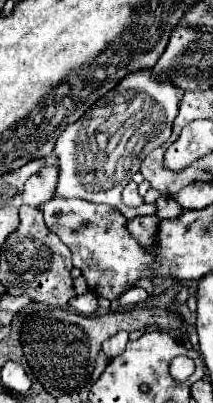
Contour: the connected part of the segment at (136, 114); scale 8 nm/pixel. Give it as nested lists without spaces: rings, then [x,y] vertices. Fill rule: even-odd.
[[[137,71],[137,75],[127,75],[109,95],[101,97],[91,109],[85,111],[85,115],[71,123],[61,137],[55,143],[55,153],[59,157],[59,183],[57,183],[57,197],[79,197],[89,199],[93,203],[107,203],[111,207],[117,207],[127,219],[133,219],[137,215],[149,213],[139,209],[129,209],[121,203],[121,191],[131,181],[131,177],[139,171],[143,159],[159,145],[163,145],[171,135],[173,119],[179,111],[179,99],[181,91],[173,87],[171,83],[157,83],[151,79],[151,71]]]

